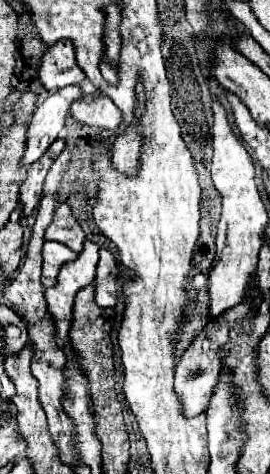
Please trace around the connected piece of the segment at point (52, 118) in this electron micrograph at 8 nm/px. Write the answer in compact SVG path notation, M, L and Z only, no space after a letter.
M66 86L46 96L38 104L30 120L30 126L26 130L26 152L22 156L22 168L28 168L30 164L34 164L60 136L70 104L80 96L82 96L80 86Z

